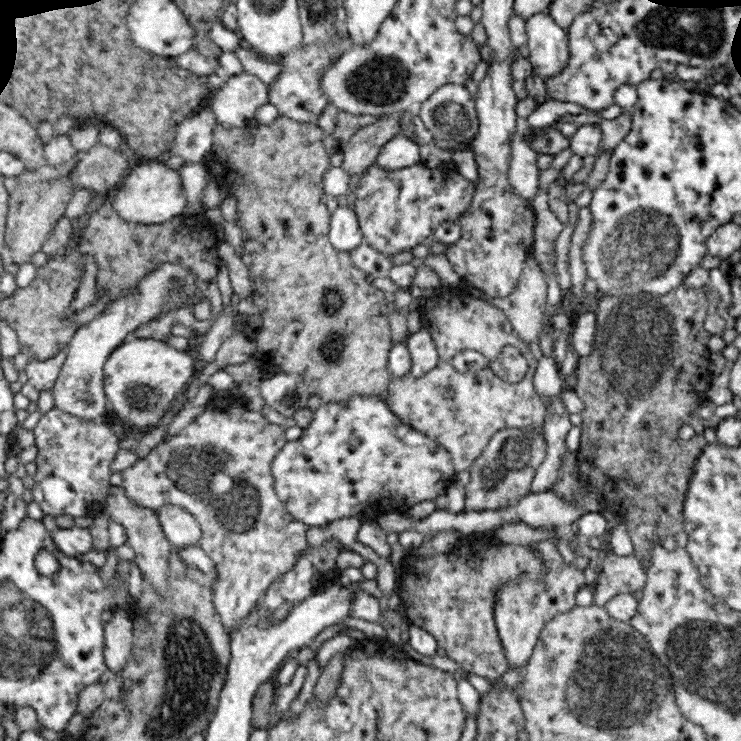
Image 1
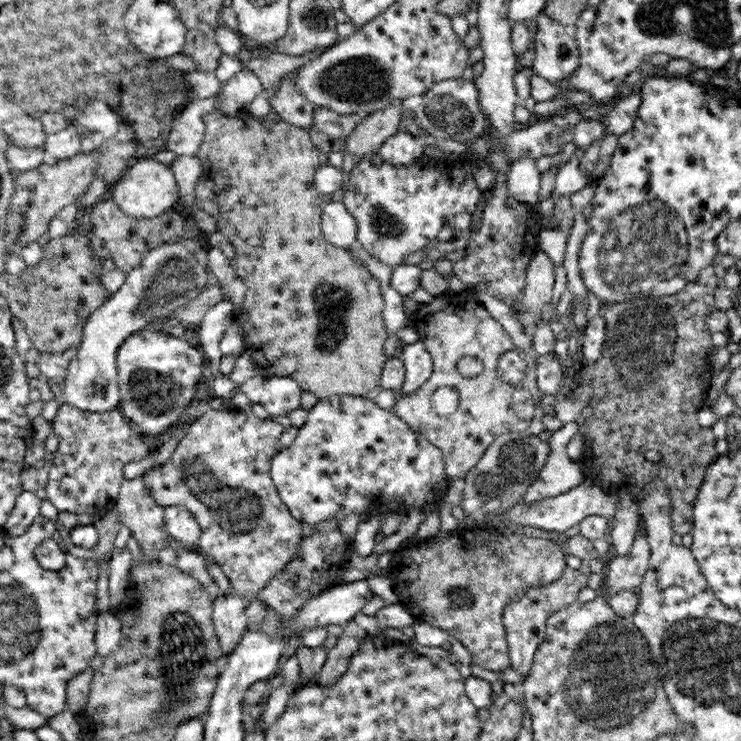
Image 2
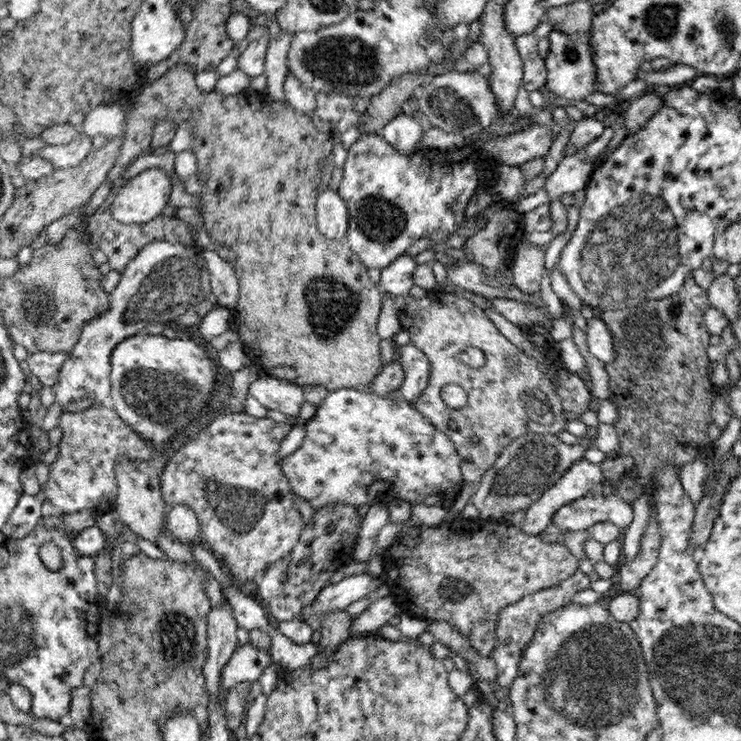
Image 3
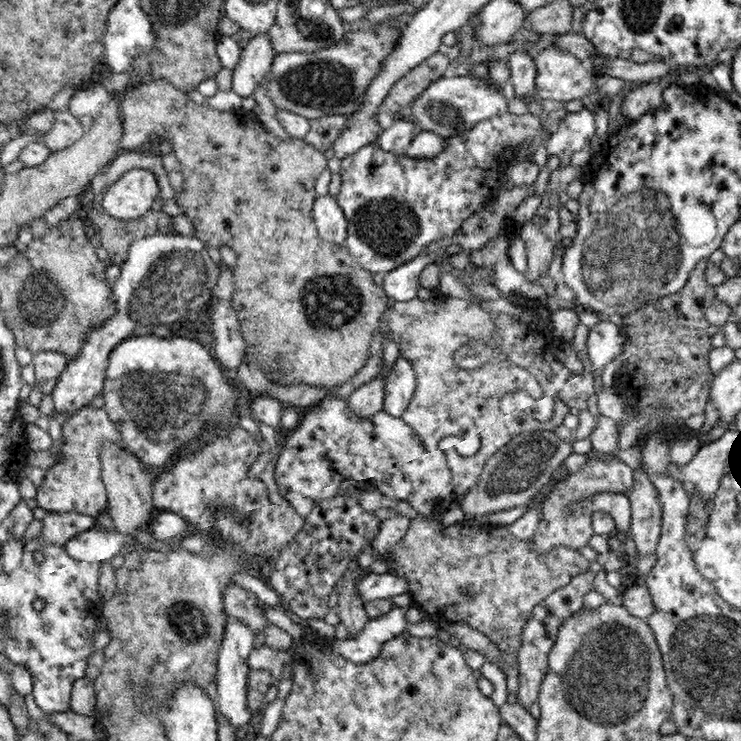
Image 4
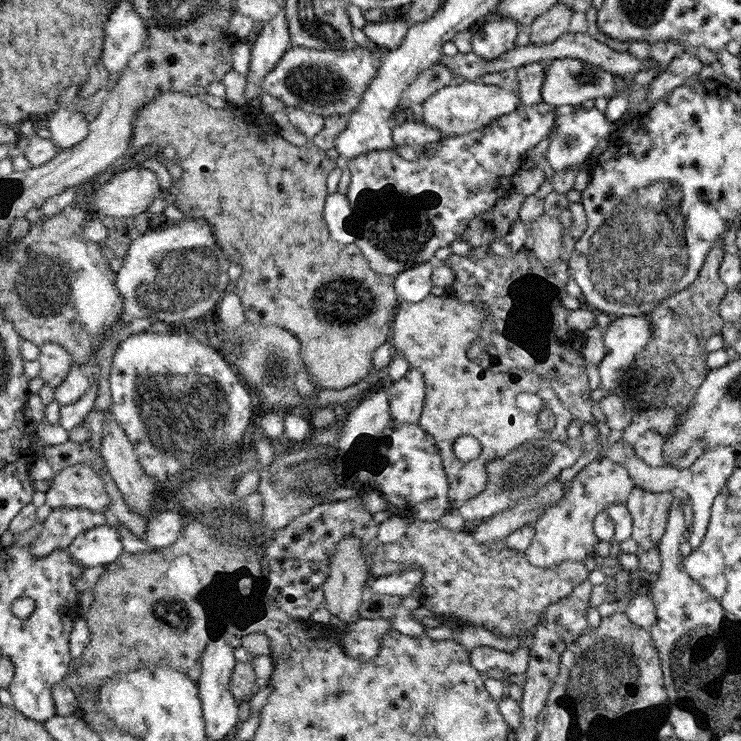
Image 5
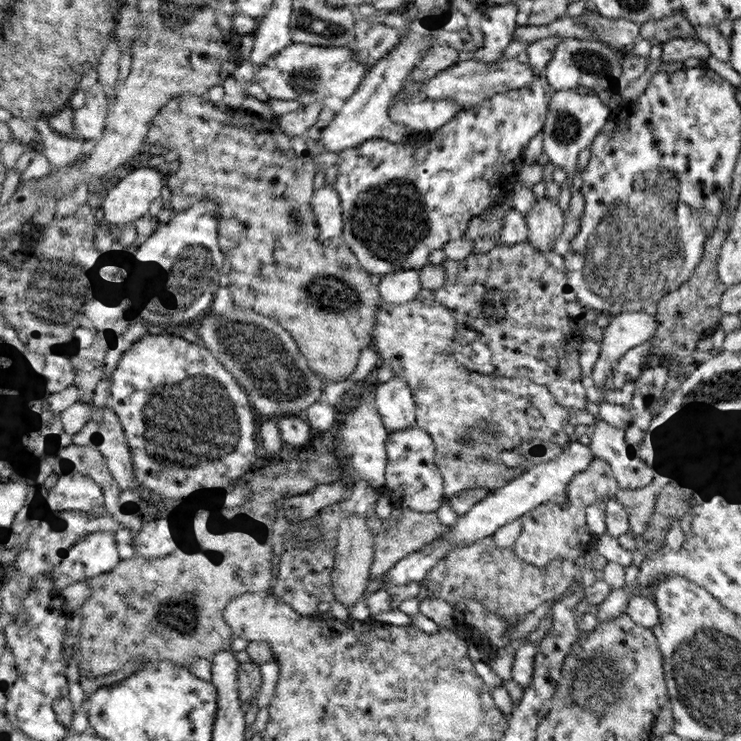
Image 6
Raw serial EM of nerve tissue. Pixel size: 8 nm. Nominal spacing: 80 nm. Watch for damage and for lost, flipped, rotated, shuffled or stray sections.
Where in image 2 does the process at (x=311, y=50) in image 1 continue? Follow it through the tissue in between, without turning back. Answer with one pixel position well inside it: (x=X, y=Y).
(x=288, y=103)

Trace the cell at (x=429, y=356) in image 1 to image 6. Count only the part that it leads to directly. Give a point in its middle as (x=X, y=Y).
(x=395, y=400)

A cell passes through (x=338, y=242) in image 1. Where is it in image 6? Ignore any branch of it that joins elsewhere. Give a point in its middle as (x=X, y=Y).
(x=328, y=205)

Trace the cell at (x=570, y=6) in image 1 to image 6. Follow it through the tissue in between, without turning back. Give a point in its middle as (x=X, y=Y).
(x=550, y=5)

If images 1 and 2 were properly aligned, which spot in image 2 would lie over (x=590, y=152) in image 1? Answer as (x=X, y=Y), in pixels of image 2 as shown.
(x=592, y=150)

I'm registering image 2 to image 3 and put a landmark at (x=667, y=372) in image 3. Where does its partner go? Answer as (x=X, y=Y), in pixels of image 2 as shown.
(x=662, y=365)

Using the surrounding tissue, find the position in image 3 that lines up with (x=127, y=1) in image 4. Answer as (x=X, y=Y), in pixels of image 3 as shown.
(x=146, y=2)

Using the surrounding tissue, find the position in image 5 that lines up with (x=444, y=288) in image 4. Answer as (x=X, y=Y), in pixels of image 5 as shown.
(x=454, y=287)

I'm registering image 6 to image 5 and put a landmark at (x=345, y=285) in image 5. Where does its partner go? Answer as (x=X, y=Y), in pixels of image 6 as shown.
(x=328, y=282)

